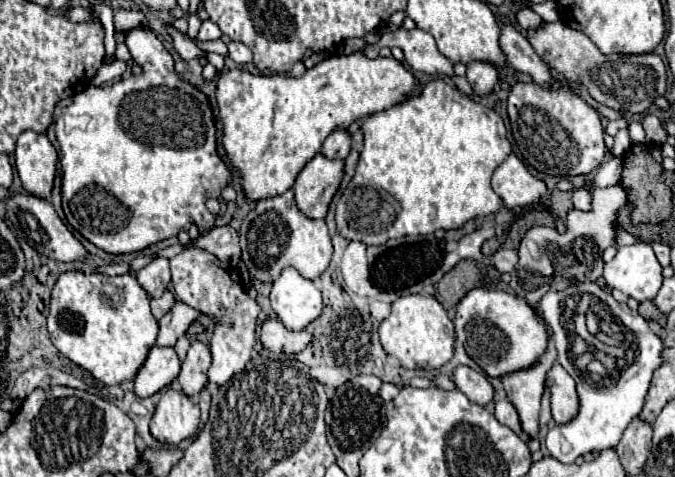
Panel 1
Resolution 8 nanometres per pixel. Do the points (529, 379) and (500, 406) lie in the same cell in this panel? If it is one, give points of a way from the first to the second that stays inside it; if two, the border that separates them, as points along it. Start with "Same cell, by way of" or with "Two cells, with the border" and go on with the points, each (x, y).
Two cells, with the border (507, 398), (517, 410), (523, 433), (526, 433), (530, 439)

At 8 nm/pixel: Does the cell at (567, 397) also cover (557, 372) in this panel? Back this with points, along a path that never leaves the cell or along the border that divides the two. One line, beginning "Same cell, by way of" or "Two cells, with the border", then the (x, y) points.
Same cell, by way of (566, 385)

